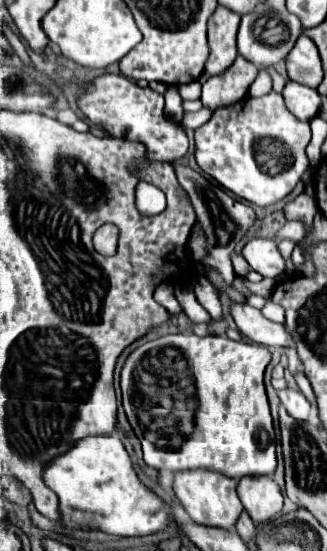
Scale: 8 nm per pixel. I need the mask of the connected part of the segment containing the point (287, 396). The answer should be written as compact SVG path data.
M294 388L278 390L278 398L280 398L280 402L284 404L284 408L290 416L294 416L296 420L306 420L308 418L310 404L300 390L294 390Z

